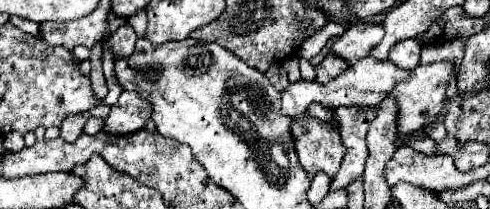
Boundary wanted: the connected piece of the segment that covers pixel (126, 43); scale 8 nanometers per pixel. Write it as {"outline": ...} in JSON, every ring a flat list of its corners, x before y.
{"outline":[[120,25,118,31,114,31,110,35,110,41,112,41,112,51,114,51,114,59,118,57,128,57,132,51,134,51,134,43,136,43,138,35,136,31,132,29,132,25]]}

